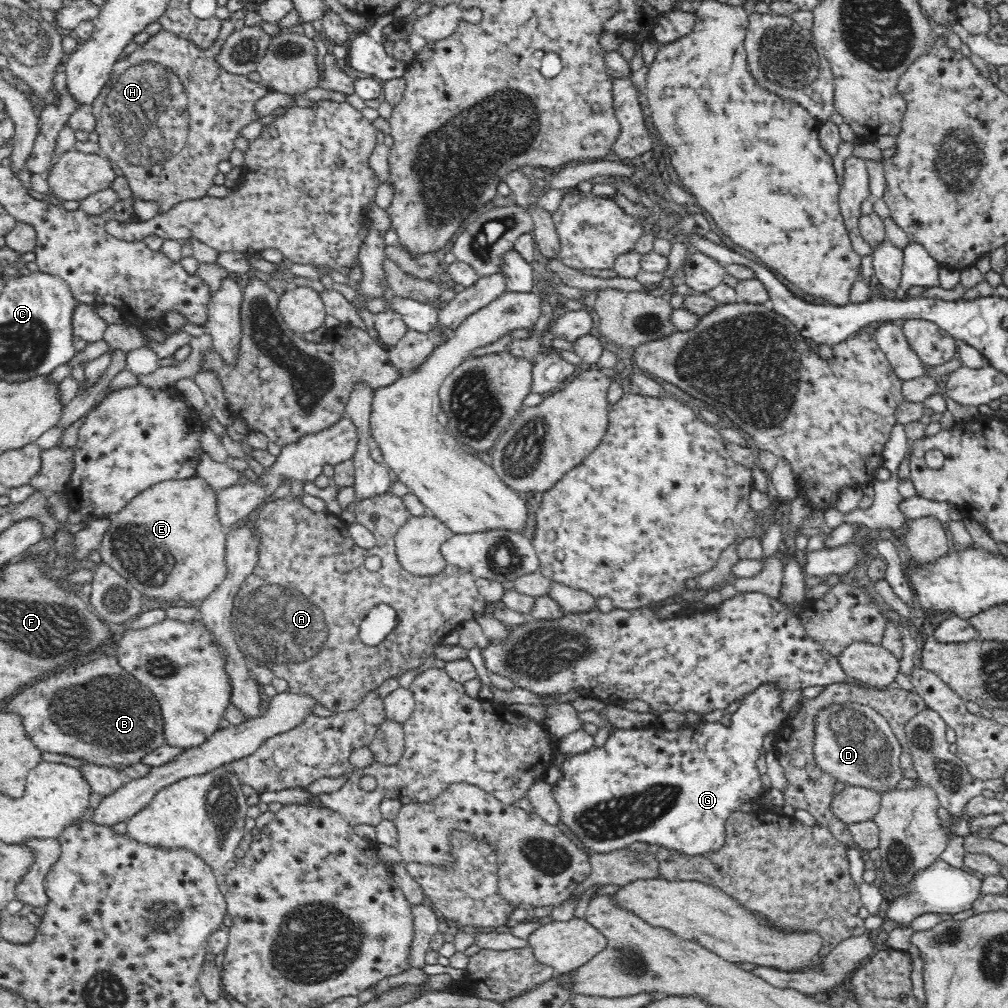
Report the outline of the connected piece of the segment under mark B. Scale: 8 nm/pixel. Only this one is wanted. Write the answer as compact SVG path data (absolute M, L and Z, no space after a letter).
M97 655L96 660L86 664L66 665L66 668L24 687L6 704L5 711L15 712L23 718L27 736L42 753L76 758L85 765L124 771L129 766L142 763L148 754L166 745L158 700L146 685L118 664L116 657Z

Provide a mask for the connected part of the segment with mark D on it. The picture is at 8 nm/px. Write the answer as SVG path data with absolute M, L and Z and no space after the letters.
M846 702L826 707L815 724L814 756L818 767L839 783L863 786L882 795L902 780L900 743L886 719L866 705Z

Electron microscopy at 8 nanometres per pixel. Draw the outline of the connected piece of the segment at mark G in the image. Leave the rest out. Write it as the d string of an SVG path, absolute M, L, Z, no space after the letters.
M762 683L731 714L729 726L719 722L698 722L672 731L658 722L640 729L616 727L608 734L604 746L594 746L584 754L570 755L570 758L557 751L553 765L560 765L563 775L554 785L553 793L561 808L561 822L594 853L612 852L636 841L660 844L689 856L716 852L724 846L729 815L742 810L750 801L764 798L771 789L762 784L756 764L763 751L765 736L777 731L788 720L787 712L778 710L780 695L776 687Z

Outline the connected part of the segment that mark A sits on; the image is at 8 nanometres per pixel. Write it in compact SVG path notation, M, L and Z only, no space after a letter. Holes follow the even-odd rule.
M391 491L357 501L350 517L334 515L328 511L312 512L291 497L268 501L257 518L257 530L262 537L259 560L234 597L233 615L230 618L234 638L248 663L269 667L274 676L286 680L288 692L310 695L316 704L328 708L333 714L344 715L353 711L368 693L385 680L398 680L404 673L420 668L452 630L458 630L462 623L475 620L481 615L488 602L479 593L475 581L477 577L470 571L451 566L437 575L423 578L404 570L400 565L396 555L395 536L412 517L403 498ZM349 518L355 519L372 532L376 537L374 548L364 550L356 545L348 531ZM371 556L377 556L381 560L377 571L369 571L364 566L366 559ZM379 604L392 607L396 611L398 623L378 646L368 646L359 637L361 622ZM368 650L372 652L370 666L374 666L372 670L360 670L360 662L366 662ZM335 660L358 660L354 662L358 666L358 680L352 680L352 676L348 676L346 662Z

